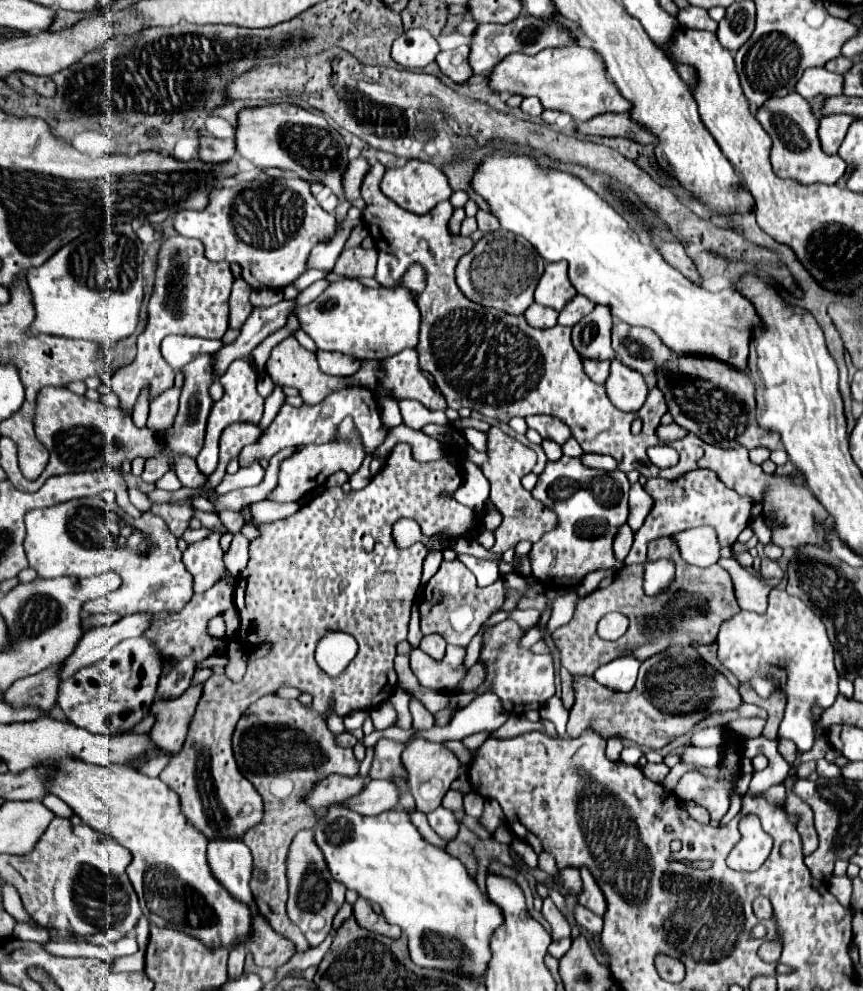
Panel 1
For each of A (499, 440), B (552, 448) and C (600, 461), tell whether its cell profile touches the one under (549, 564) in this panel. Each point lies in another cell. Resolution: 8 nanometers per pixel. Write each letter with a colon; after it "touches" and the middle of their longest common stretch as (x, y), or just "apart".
A: touches (552, 511)
B: touches (557, 459)
C: touches (595, 468)

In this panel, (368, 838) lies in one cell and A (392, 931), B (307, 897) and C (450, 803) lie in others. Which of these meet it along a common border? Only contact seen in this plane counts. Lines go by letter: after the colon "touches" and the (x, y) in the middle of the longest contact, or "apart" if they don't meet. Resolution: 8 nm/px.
A: touches (392, 924)
B: touches (326, 862)
C: apart

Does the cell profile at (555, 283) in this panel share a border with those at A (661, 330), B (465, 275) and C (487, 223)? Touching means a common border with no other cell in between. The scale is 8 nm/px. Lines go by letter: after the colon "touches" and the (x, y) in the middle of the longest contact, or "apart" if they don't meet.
A: touches (566, 272)
B: touches (537, 283)
C: apart

